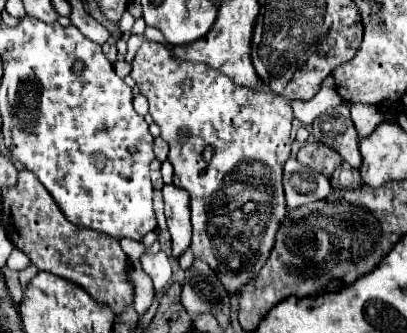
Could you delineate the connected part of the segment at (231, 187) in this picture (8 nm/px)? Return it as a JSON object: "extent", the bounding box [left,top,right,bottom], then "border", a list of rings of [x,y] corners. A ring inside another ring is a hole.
{"extent":[130,41,292,293],"border":[[[144,41],[132,61],[132,73],[130,77],[136,81],[136,85],[140,87],[140,93],[150,101],[150,115],[154,117],[154,121],[160,125],[162,129],[162,139],[168,141],[170,145],[170,155],[168,155],[168,161],[174,165],[174,185],[186,189],[190,193],[190,203],[192,203],[192,227],[194,227],[194,235],[192,235],[192,253],[202,259],[204,263],[208,263],[208,267],[216,273],[216,277],[220,279],[220,283],[224,285],[224,289],[228,293],[238,293],[244,285],[248,285],[256,275],[258,271],[262,269],[262,265],[266,263],[272,247],[274,247],[274,237],[276,237],[276,231],[278,227],[282,225],[282,221],[286,219],[286,199],[284,199],[284,189],[282,189],[282,171],[284,171],[284,163],[288,161],[290,157],[290,145],[292,145],[292,139],[290,139],[290,129],[292,129],[292,107],[286,99],[278,97],[278,95],[250,95],[250,91],[242,91],[242,87],[234,87],[234,83],[230,83],[230,79],[226,79],[226,75],[206,67],[204,63],[190,63],[190,61],[182,61],[182,59],[176,59],[172,55],[168,55],[170,51],[162,45],[162,43],[156,43],[156,41]],[[182,131],[188,131],[188,137],[184,143],[180,143],[180,133]],[[206,147],[212,147],[214,149],[214,155],[210,161],[204,161],[202,159],[202,153]]]}

